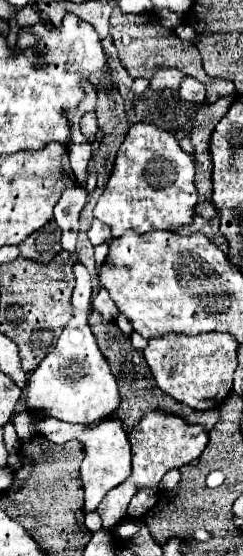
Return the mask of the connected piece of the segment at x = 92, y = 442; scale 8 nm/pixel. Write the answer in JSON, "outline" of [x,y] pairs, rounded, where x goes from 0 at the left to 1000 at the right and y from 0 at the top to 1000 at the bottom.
{"outline":[[[218,750],[156,752],[144,759],[152,781],[235,799],[313,790],[342,799],[350,826],[333,836],[333,865],[350,879],[350,908],[342,923],[374,923],[407,912],[449,879],[506,869],[539,854],[539,800],[523,793],[523,779],[506,761],[481,754],[432,754],[383,768],[243,757]]]}

